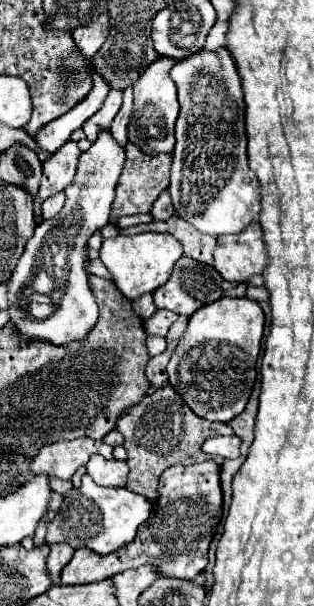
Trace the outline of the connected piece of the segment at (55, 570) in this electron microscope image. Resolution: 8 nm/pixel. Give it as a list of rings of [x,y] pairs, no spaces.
[[[57,543],[57,545],[49,545],[51,547],[51,553],[49,553],[49,559],[47,559],[47,569],[51,573],[51,579],[53,579],[53,585],[59,585],[59,573],[61,569],[69,563],[69,559],[73,557],[73,547],[65,545],[65,543]]]

